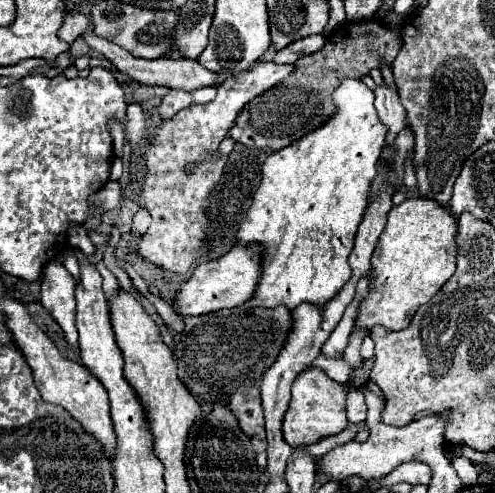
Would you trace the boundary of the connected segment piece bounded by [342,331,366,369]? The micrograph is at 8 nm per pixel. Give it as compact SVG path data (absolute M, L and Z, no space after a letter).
M358 331L358 335L352 335L350 337L350 341L348 341L348 347L344 349L344 355L342 355L342 359L354 369L354 367L358 367L360 363L362 363L362 355L360 355L360 343L362 343L362 339L366 337L366 331Z

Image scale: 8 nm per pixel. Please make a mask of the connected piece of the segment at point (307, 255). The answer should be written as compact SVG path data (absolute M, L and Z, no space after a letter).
M344 79L332 93L336 113L306 133L302 139L288 147L268 155L262 165L262 181L252 197L252 205L246 219L238 227L238 243L260 243L264 247L264 271L258 281L258 289L250 303L244 307L278 307L286 305L296 309L302 301L326 303L346 279L350 279L348 255L354 245L356 229L366 211L366 187L374 179L376 161L382 153L388 127L378 119L374 109L374 91L368 89L360 79Z

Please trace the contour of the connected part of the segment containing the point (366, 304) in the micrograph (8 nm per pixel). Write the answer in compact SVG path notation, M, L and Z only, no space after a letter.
M410 197L388 213L386 227L372 255L372 273L366 299L356 311L356 327L372 331L376 325L388 331L402 331L410 325L416 309L432 299L434 293L456 271L456 219L446 207L432 199Z

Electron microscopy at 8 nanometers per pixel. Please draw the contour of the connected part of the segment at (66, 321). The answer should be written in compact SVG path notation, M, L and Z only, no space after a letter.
M50 261L44 267L42 287L40 287L40 301L44 309L58 321L58 325L66 333L66 341L72 347L78 347L78 331L74 325L74 277L66 271L66 267L58 261Z

